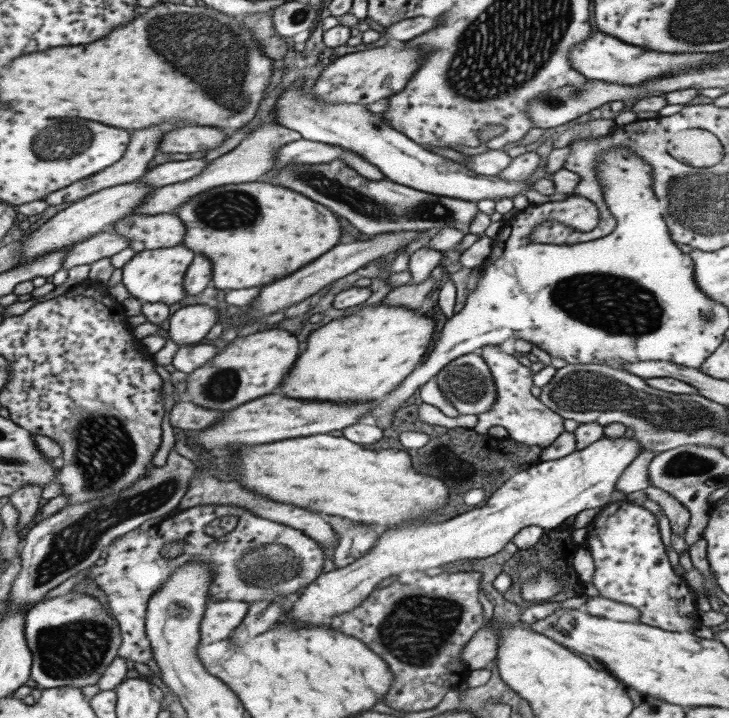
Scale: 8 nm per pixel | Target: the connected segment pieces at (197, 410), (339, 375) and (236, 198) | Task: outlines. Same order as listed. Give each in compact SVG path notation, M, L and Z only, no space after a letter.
M179 401L171 407L169 411L169 424L171 427L180 428L184 432L187 430L203 430L215 424L225 412L197 406L191 401Z
M383 303L363 307L351 316L341 320L331 320L319 330L311 332L305 350L295 360L287 378L281 382L281 394L287 398L307 398L307 400L329 400L329 402L379 402L417 367L429 351L431 336L435 332L435 322L415 310L383 306Z
M268 182L231 183L203 189L180 204L173 213L184 226L182 245L209 258L211 282L219 290L251 288L279 280L333 248L341 236L339 222L325 206L319 206L289 188Z

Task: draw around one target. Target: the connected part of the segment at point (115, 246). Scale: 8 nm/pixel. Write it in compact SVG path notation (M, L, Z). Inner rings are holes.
M114 231L99 232L75 243L65 253L60 268L67 271L72 266L90 264L95 260L99 260L99 258L109 258L123 249L127 243L126 238L120 234L115 234Z

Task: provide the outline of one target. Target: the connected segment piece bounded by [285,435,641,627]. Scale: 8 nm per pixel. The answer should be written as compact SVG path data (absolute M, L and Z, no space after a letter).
M606 438L595 440L583 450L575 450L563 458L557 460L539 461L536 465L517 474L510 476L505 483L495 487L492 494L487 497L485 506L469 510L465 514L459 514L447 522L441 524L427 524L427 526L401 526L391 527L378 535L375 544L365 554L359 557L355 562L341 568L328 567L321 573L308 587L302 589L301 595L293 604L292 609L285 612L289 620L293 620L299 627L308 627L309 625L327 625L330 618L336 614L351 610L356 607L376 585L389 578L396 576L396 582L393 586L395 589L401 586L411 586L421 578L431 578L425 574L425 570L440 567L442 564L453 562L455 560L485 558L499 552L507 544L514 534L526 526L538 526L549 530L559 526L565 520L572 518L581 510L587 508L600 509L604 505L610 505L610 496L614 489L615 482L619 475L631 461L638 456L639 442L635 438Z

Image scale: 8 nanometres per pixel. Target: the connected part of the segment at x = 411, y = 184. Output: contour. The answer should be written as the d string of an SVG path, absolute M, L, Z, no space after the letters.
M300 79L296 83L289 83L287 91L277 99L275 122L289 130L294 130L301 139L332 144L340 146L343 150L356 152L369 164L375 166L387 180L435 196L475 203L478 200L512 199L519 194L525 195L528 190L534 190L543 196L551 196L555 191L554 182L548 176L527 183L526 181L508 181L467 170L467 167L441 157L437 151L432 152L409 140L399 131L393 130L379 113L366 111L365 105L327 105L327 103L315 101L310 93L303 92L303 81Z

